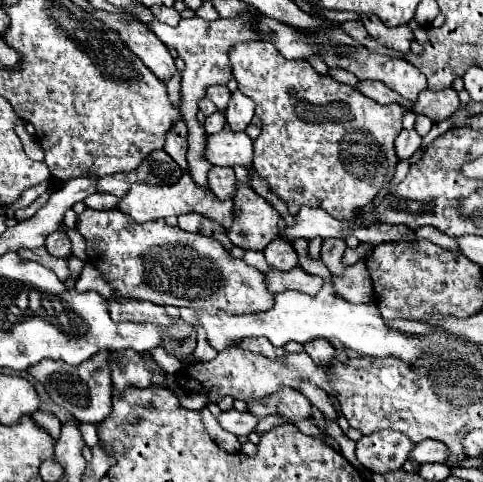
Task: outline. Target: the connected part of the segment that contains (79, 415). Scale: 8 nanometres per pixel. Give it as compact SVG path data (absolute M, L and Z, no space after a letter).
M101 350L92 357L92 361L84 361L84 365L64 365L64 361L40 361L40 365L32 365L26 369L38 383L44 385L50 399L62 405L68 413L72 413L80 423L100 423L112 413L112 381L110 381L110 367L108 361L115 357L116 351Z

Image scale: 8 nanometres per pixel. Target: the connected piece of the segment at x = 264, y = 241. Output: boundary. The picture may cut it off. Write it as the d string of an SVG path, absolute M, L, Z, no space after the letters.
M236 179L236 221L228 231L230 241L242 249L264 251L278 235L280 215L256 195L248 183Z

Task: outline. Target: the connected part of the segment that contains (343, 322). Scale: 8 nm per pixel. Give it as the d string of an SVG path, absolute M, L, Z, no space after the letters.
M302 238L290 240L296 250L301 267L310 274L318 275L325 281L324 287L320 289L318 295L310 297L298 291L284 291L274 295L276 303L270 311L266 313L254 313L254 315L240 315L232 317L226 313L200 313L200 323L206 329L206 337L210 345L218 351L236 345L244 337L266 337L274 347L282 347L286 341L296 341L296 343L306 343L318 337L324 339L338 339L344 347L352 349L354 353L362 357L400 357L408 363L414 363L416 359L422 357L422 341L418 337L408 337L406 333L398 329L390 329L384 319L380 317L380 311L374 303L370 305L354 305L348 303L340 297L334 295L332 289L332 274L320 260L314 260L308 256L308 241Z

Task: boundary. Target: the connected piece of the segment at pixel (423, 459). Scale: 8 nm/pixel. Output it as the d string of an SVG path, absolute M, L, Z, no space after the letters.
M432 439L416 443L412 449L412 457L410 457L410 461L416 461L420 465L422 463L444 463L446 459L448 459L446 447L440 441L432 441Z

